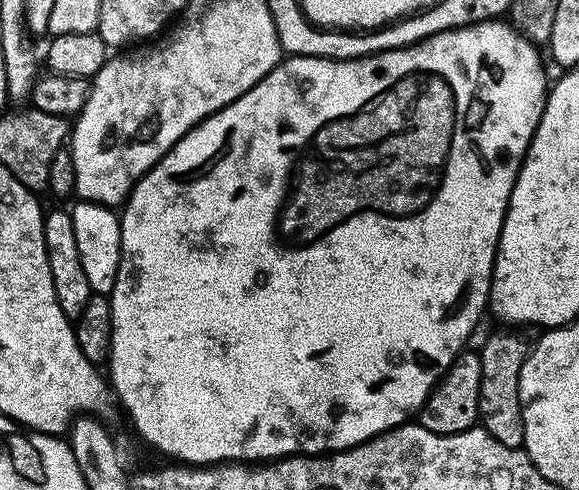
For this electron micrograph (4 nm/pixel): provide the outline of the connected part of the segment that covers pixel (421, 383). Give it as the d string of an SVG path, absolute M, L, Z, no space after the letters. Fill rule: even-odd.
M496 18L496 19L493 19L493 20L486 20L486 21L485 21L485 22L481 22L481 23L480 23L480 24L469 24L469 25L467 25L467 27L466 27L466 28L455 28L455 29L453 29L453 30L452 30L452 31L451 31L451 32L445 32L445 31L442 31L442 30L441 30L441 31L440 31L440 32L438 32L438 33L437 33L437 34L436 34L436 35L435 35L435 36L429 36L429 37L427 37L427 39L426 39L426 40L420 40L420 41L419 41L419 43L417 43L417 44L410 44L410 45L409 45L409 47L407 47L407 48L398 48L398 49L397 49L397 50L393 50L393 51L392 51L392 52L379 52L379 53L378 53L378 54L376 54L376 55L375 55L375 56L366 56L366 57L365 57L365 58L361 58L361 59L360 59L360 60L322 60L322 59L321 59L321 58L317 58L317 57L316 57L316 56L292 56L292 57L290 57L290 58L287 58L287 59L284 59L284 61L283 61L283 63L281 63L281 64L278 64L278 65L277 65L277 66L276 66L276 68L274 68L274 70L273 70L273 71L271 71L271 72L270 72L270 73L269 73L269 74L268 74L268 75L267 75L267 77L265 77L265 78L264 78L264 79L263 79L263 81L262 81L262 82L260 82L260 84L258 84L258 85L257 85L257 86L253 86L253 90L249 90L249 91L248 91L248 92L246 92L246 93L245 93L245 95L243 95L243 96L242 96L242 97L241 97L241 98L237 98L237 102L233 102L233 103L232 103L232 104L231 104L231 105L230 105L230 106L229 106L229 107L227 107L227 108L223 108L223 109L222 109L222 110L221 110L221 111L219 111L219 112L218 112L218 113L217 113L217 114L216 114L216 116L210 116L210 117L209 117L209 118L208 118L208 120L204 120L204 121L203 121L203 123L202 123L202 124L198 124L198 126L196 126L196 127L195 127L195 128L194 128L194 130L193 130L193 131L192 131L192 132L191 132L191 133L189 133L189 134L188 134L188 136L186 136L186 138L184 138L184 140L182 140L182 141L181 141L181 143L180 143L180 144L176 144L176 145L175 145L175 149L173 149L173 150L172 150L172 151L171 151L171 152L168 152L168 153L167 153L167 157L166 157L166 158L165 158L165 159L163 159L163 160L160 160L160 162L159 162L159 164L158 164L158 166L156 166L156 168L153 168L153 169L151 169L151 172L150 172L150 173L149 173L149 174L148 174L148 176L145 176L145 177L143 177L143 180L142 180L142 181L141 181L141 183L140 183L140 184L138 184L138 186L137 186L137 187L135 187L135 188L134 188L134 190L132 190L132 191L131 191L131 199L130 199L130 200L128 200L128 201L127 201L127 203L126 203L126 205L125 205L125 207L124 207L124 208L123 208L123 209L122 209L122 212L121 212L121 219L122 219L122 226L123 226L123 257L122 257L122 258L121 258L121 266L120 266L120 267L119 267L119 281L118 281L118 282L117 282L117 286L116 286L116 287L115 287L115 289L113 289L113 291L112 291L112 292L111 292L111 295L110 295L110 297L109 297L109 299L110 299L110 302L111 302L111 310L112 310L112 312L113 312L113 338L112 338L112 339L111 339L111 359L110 359L110 361L109 361L109 369L110 369L110 368L111 368L111 372L110 372L110 371L109 371L109 383L110 383L110 385L111 385L111 387L112 387L112 389L113 389L113 392L114 392L114 395L115 395L115 396L116 396L116 397L117 397L117 400L118 400L118 403L119 403L119 400L120 400L120 402L121 402L121 403L123 403L123 408L124 408L124 410L125 410L125 411L127 411L127 416L128 416L128 418L129 418L129 419L131 419L131 420L132 420L132 422L133 422L133 423L135 423L135 432L136 432L136 434L137 434L137 435L139 435L139 436L140 436L140 438L141 438L141 439L143 439L143 440L144 440L144 442L145 442L145 443L147 443L147 444L148 444L148 446L149 446L149 447L151 447L151 448L156 448L156 450L157 450L157 451L159 451L159 452L160 452L160 454L161 454L161 455L163 455L163 456L172 456L172 458L173 458L173 459L175 459L175 460L172 460L172 461L175 461L175 462L178 462L178 463L179 463L179 464L180 464L180 465L183 465L183 466L218 466L218 465L220 465L220 464L241 464L241 463L244 463L244 462L246 462L246 463L248 463L248 464L250 464L250 465L252 465L252 466L255 466L255 465L258 465L258 464L259 464L259 463L260 463L260 462L278 462L278 461L280 461L280 460L286 460L286 459L288 459L288 458L290 458L290 457L292 457L292 456L302 456L302 455L304 455L304 456L325 456L325 455L328 455L328 454L334 454L334 453L336 453L336 452L348 452L348 450L350 450L350 449L351 449L351 448L356 448L356 447L357 447L357 446L361 446L361 445L362 445L362 444L367 444L367 443L368 443L368 442L369 442L369 441L371 441L371 440L376 440L376 439L377 439L377 438L378 438L378 436L384 436L384 434L386 434L386 433L387 433L387 432L391 432L391 431L392 431L392 430L394 430L394 429L395 429L395 428L402 428L402 427L403 427L403 425L404 425L404 424L406 424L406 423L408 423L408 422L411 422L411 421L414 421L414 420L415 420L415 419L416 419L416 417L418 417L418 414L419 414L419 412L420 412L420 411L421 411L421 409L423 409L423 407L424 407L424 406L425 406L425 402L426 402L426 401L427 401L427 400L428 400L428 398L429 398L429 397L430 397L430 396L431 396L431 392L432 392L432 391L433 391L433 390L434 390L434 388L435 388L435 387L437 387L437 385L439 385L439 382L440 382L440 380L442 380L442 379L443 379L443 377L444 377L444 376L446 376L446 374L447 374L447 371L449 371L449 369L450 369L450 368L451 368L451 367L453 367L453 365L455 365L455 360L456 360L456 359L457 359L457 357L458 357L458 356L460 356L460 355L461 355L461 354L462 354L462 352L464 352L464 351L465 351L465 349L466 349L466 348L467 348L467 347L468 347L468 345L470 345L470 344L467 344L467 343L469 343L469 342L470 342L470 340L471 340L471 335L473 335L473 334L474 334L474 332L475 332L475 331L477 331L477 330L478 330L478 328L479 328L479 323L481 323L481 322L482 322L482 320L483 320L483 315L484 315L484 316L485 316L485 317L486 317L486 316L487 316L487 315L488 315L488 312L489 312L489 305L490 305L490 302L491 302L491 279L492 279L492 278L493 278L493 274L494 274L494 273L495 273L495 259L496 259L496 258L497 258L497 254L498 254L498 253L499 253L499 239L500 239L500 238L501 238L501 234L502 234L502 233L503 233L503 223L504 223L504 222L505 222L505 218L506 218L506 217L507 217L507 211L508 211L508 210L509 210L509 206L510 206L510 205L511 205L511 195L512 195L512 194L513 194L513 190L514 190L514 189L515 189L515 187L516 187L516 186L517 186L517 182L518 182L518 181L519 181L519 172L520 172L520 170L522 170L522 169L523 169L523 160L524 160L524 158L526 158L526 156L527 156L527 152L528 152L528 150L530 150L530 148L531 148L531 143L532 143L532 142L533 142L533 138L534 138L534 137L535 137L535 129L536 129L536 128L538 128L538 127L539 127L539 123L540 123L540 122L541 122L541 118L542 118L542 117L543 117L543 105L544 105L544 104L546 104L546 102L547 102L547 97L548 97L548 95L549 95L549 83L548 83L548 84L547 84L547 72L546 72L546 70L545 70L545 69L543 69L543 60L542 60L542 58L541 58L541 57L539 57L539 52L540 52L540 49L539 49L539 48L538 48L538 47L536 47L536 45L534 45L534 44L532 44L532 43L531 43L531 41L530 41L530 40L528 40L528 39L527 39L527 37L525 37L525 36L523 36L523 35L522 35L522 34L520 34L520 32L519 32L519 31L518 31L518 30L517 30L517 29L516 29L516 28L515 28L515 26L514 26L514 24L512 24L512 23L510 23L510 22L504 22L504 21L503 21L503 20L502 20L502 19L499 19L499 18Z

